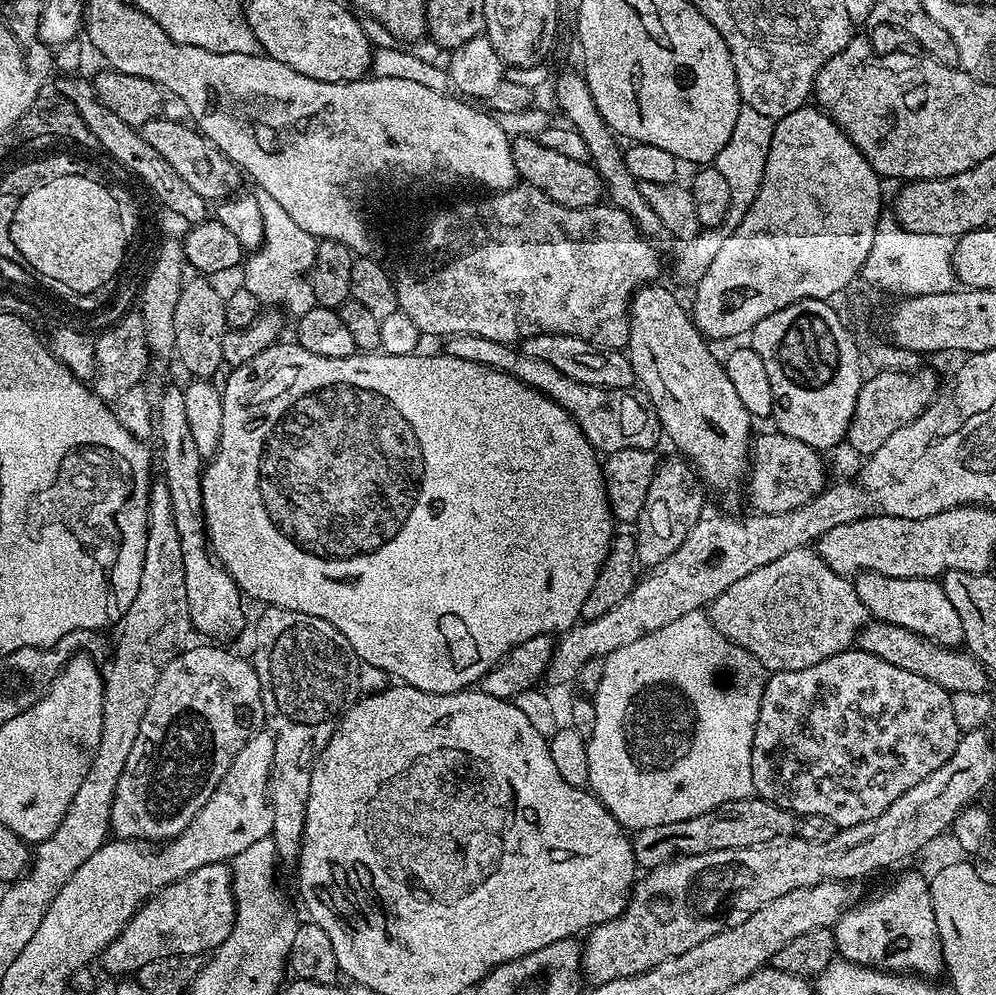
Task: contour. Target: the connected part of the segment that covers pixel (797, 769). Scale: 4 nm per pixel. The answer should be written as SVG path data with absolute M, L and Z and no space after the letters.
M859 650L839 652L826 662L818 662L818 666L806 666L806 670L786 670L771 673L764 681L764 693L758 710L758 722L754 726L754 742L750 754L750 770L752 771L752 791L757 797L768 800L776 807L785 808L797 817L812 815L829 819L837 829L858 826L862 822L876 820L897 798L902 798L910 786L918 786L922 778L930 778L938 766L942 766L954 754L961 738L958 722L954 722L954 706L950 693L934 682L926 682L926 678L918 678L918 674L910 674L910 670L901 670L899 666L890 666L890 662L882 662L882 658L874 658L874 654Z

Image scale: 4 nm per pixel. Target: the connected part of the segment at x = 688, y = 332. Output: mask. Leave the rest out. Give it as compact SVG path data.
M653 282L638 291L632 293L632 302L628 306L628 346L626 355L628 361L632 364L632 374L635 383L639 385L643 391L647 392L650 402L654 406L654 410L660 419L660 426L665 437L672 439L672 444L677 448L681 457L687 458L692 467L700 473L700 479L709 489L712 488L716 492L732 492L736 487L745 483L746 477L750 471L750 453L754 443L754 431L752 432L752 424L754 425L754 417L746 410L746 406L742 406L742 402L738 399L738 393L735 392L734 386L730 382L730 378L726 374L726 370L722 365L721 357L712 354L712 347L703 334L696 329L696 323L692 321L689 309L680 305L680 300L668 288L659 288L659 283Z

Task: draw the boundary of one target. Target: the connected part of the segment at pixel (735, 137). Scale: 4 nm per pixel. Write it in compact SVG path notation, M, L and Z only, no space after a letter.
M741 107L738 122L734 122L734 134L730 134L730 142L722 146L716 155L714 167L717 168L730 186L730 210L726 210L723 227L731 230L739 226L746 210L758 198L758 190L762 186L762 174L766 170L766 154L770 154L770 138L774 121L766 114L758 114L758 110Z

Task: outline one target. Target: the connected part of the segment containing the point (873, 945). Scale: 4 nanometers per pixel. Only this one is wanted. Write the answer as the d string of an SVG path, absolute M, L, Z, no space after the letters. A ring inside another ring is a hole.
M904 872L889 888L884 888L873 900L849 907L834 925L839 959L859 964L861 968L875 968L889 974L911 974L921 978L936 978L945 971L942 942L938 922L934 918L934 902L930 898L929 881L916 872Z

